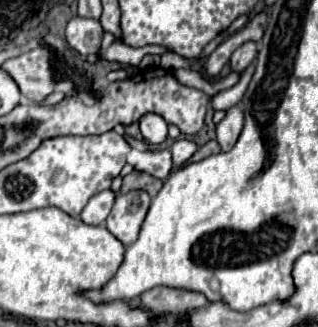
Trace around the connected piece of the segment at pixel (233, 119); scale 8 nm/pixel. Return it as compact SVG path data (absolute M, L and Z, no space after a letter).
M235 105L227 109L225 119L217 125L217 141L223 151L229 151L235 145L241 129L243 129L243 111Z

